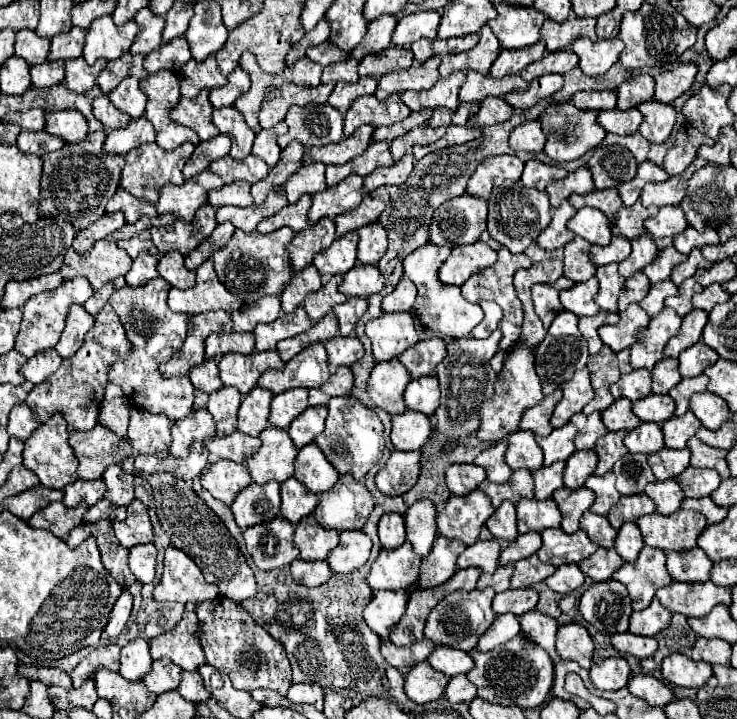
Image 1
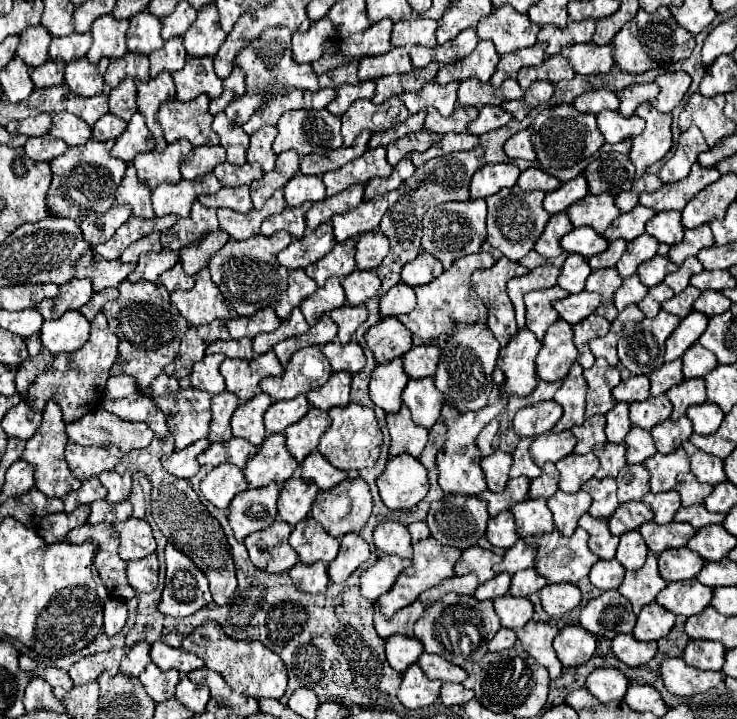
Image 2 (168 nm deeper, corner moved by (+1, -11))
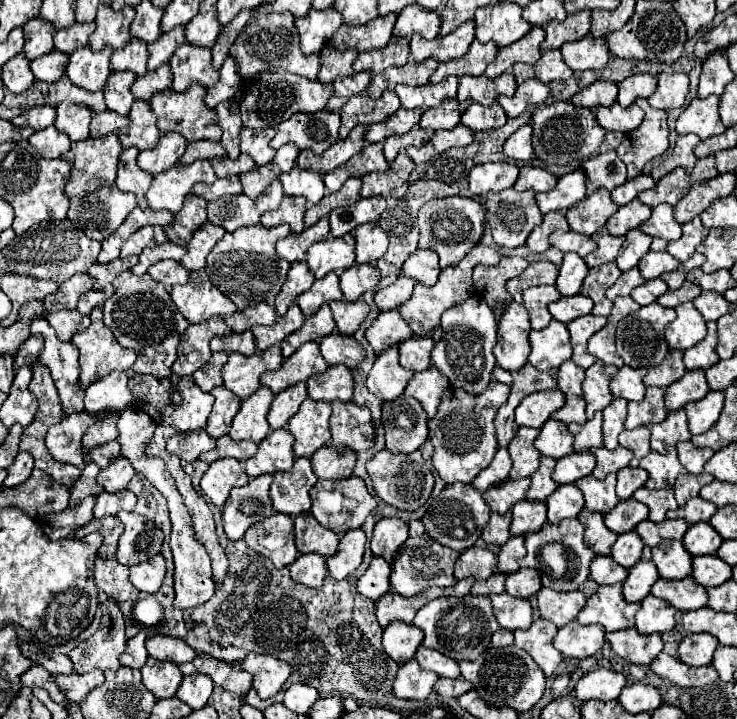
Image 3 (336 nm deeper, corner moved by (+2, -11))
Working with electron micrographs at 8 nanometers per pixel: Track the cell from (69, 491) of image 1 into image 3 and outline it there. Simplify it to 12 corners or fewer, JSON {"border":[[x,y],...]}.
{"border":[[86,463],[82,475],[70,489],[70,507],[88,495],[100,495],[96,483],[100,467]]}

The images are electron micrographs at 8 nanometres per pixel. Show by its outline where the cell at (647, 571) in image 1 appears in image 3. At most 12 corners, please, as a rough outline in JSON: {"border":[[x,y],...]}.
{"border":[[638,561],[624,581],[624,599],[642,601],[660,575],[652,561]]}

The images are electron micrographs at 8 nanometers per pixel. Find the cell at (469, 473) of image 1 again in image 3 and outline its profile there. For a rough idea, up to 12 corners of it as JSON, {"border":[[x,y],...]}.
{"border":[[454,387],[428,423],[446,485],[472,483],[498,451],[492,421],[510,387]]}

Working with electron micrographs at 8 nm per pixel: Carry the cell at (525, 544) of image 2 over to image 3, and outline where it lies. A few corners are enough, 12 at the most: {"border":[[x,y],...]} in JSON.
{"border":[[510,537],[498,553],[498,573],[516,573],[524,537]]}

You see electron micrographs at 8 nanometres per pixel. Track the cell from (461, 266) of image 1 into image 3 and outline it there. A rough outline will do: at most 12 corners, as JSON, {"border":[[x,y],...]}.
{"border":[[478,243],[466,259],[442,269],[434,287],[416,283],[398,313],[416,335],[474,295],[474,265],[500,255]]}

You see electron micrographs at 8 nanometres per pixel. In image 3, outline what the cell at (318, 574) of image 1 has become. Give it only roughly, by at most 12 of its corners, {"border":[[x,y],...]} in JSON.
{"border":[[318,553],[300,555],[290,577],[306,587],[320,587],[328,567]]}

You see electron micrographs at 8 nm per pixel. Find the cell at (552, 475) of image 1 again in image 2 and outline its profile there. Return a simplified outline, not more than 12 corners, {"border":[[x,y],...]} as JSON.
{"border":[[553,463],[543,473],[531,481],[529,497],[555,495],[559,473]]}

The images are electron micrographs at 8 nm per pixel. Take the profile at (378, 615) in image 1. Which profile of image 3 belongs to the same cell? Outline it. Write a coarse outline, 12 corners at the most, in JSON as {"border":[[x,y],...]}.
{"border":[[428,535],[408,537],[390,575],[412,597],[456,583],[458,551]]}

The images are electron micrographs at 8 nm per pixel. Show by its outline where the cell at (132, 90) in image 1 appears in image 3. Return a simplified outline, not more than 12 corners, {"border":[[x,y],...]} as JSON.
{"border":[[130,71],[110,75],[104,99],[124,117],[134,103]]}

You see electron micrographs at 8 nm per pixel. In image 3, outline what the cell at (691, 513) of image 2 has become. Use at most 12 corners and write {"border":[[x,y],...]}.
{"border":[[694,497],[686,507],[668,511],[668,519],[710,521],[716,505]]}

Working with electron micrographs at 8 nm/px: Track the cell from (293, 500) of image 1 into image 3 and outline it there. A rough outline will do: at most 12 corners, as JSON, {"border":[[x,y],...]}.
{"border":[[310,459],[276,473],[270,497],[278,513],[310,511],[316,483]]}

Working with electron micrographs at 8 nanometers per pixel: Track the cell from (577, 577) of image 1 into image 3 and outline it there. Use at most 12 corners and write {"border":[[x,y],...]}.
{"border":[[542,587],[540,615],[564,627],[586,603],[580,591]]}

